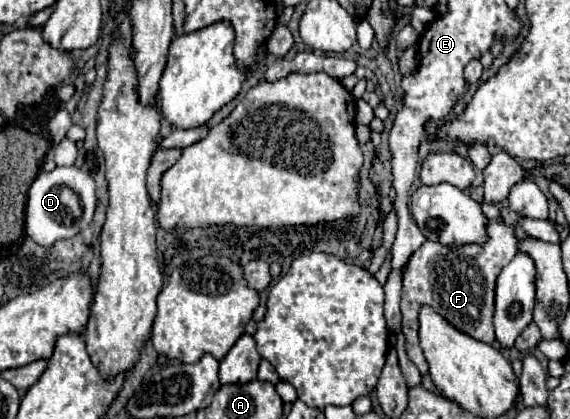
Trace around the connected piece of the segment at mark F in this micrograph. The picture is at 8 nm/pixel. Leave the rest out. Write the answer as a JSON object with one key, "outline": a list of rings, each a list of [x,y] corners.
{"outline":[[[492,220],[488,224],[488,242],[486,244],[472,244],[472,246],[460,246],[460,248],[446,248],[440,242],[424,242],[408,260],[406,272],[404,272],[404,290],[402,290],[402,334],[406,336],[406,350],[408,358],[418,366],[420,374],[428,374],[428,364],[422,356],[420,344],[418,344],[418,312],[420,308],[432,306],[440,316],[444,316],[454,328],[460,332],[492,344],[494,342],[494,326],[492,326],[492,314],[494,314],[494,286],[500,270],[514,258],[518,252],[518,238],[516,238],[516,228],[508,226],[500,220]]]}

